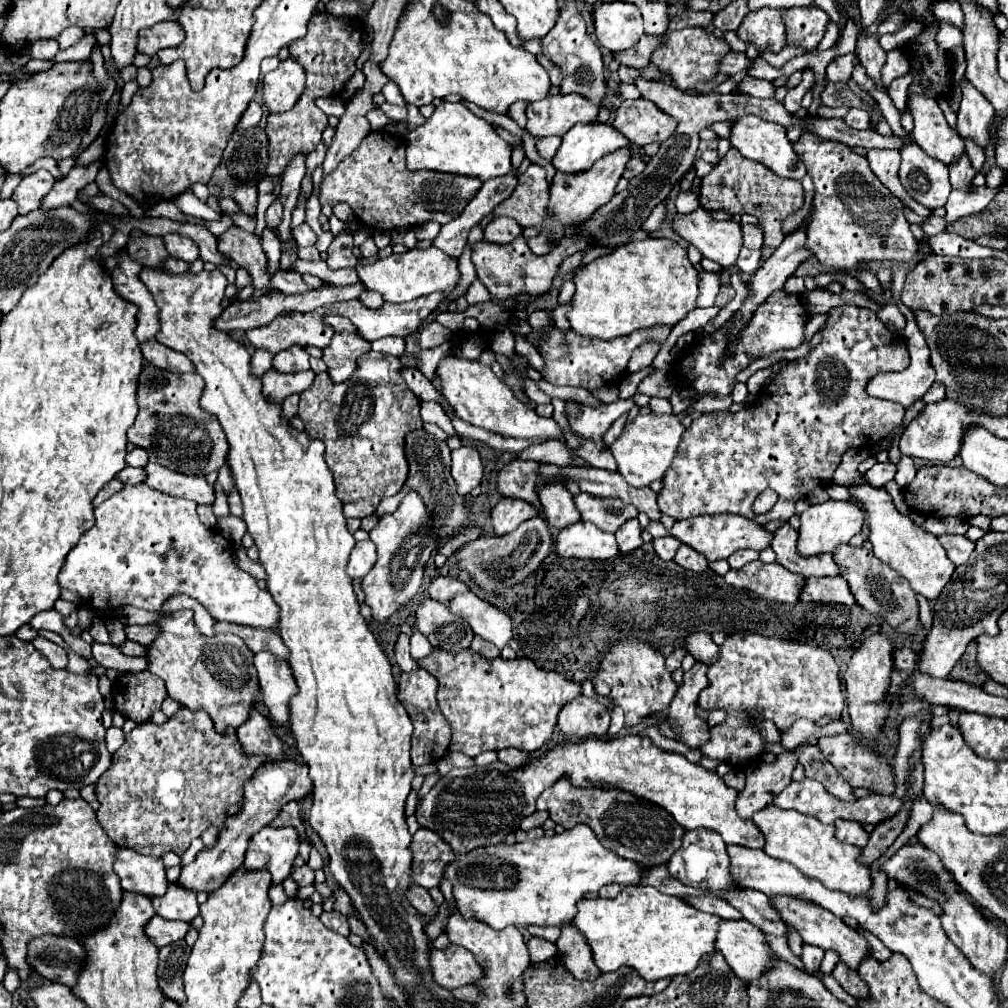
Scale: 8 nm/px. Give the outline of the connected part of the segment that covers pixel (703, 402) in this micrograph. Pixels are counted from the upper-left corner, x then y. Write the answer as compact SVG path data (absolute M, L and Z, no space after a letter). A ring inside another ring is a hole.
M703 395L699 400L692 404L691 408L701 413L727 411L732 403L733 400L730 395L723 398L712 398L708 395Z

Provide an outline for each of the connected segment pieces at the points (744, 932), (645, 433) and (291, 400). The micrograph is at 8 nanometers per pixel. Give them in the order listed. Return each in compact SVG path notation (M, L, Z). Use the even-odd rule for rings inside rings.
M721 919L715 947L723 953L735 975L745 979L747 983L749 979L761 975L761 971L769 969L771 947L765 943L765 933L761 933L745 919Z
M655 413L637 415L635 419L629 419L625 423L623 433L611 445L607 445L607 449L617 461L617 471L625 477L629 485L647 487L651 481L661 479L661 475L667 471L683 431L685 427L679 423L675 415L655 415Z
M289 395L289 397L285 397L285 401L283 401L283 417L285 419L291 419L295 413L297 413L297 405L299 405L299 395Z

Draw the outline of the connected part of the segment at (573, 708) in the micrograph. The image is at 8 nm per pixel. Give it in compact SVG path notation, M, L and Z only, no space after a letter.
M585 695L563 705L557 717L557 727L571 737L603 737L609 729L609 709Z

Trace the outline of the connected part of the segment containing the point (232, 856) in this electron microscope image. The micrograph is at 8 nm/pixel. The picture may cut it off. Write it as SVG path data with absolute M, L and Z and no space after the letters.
M273 761L273 763L261 765L255 771L255 775L249 779L249 783L245 783L243 811L235 817L227 817L227 825L225 829L221 829L217 845L213 849L203 849L191 865L185 865L181 869L177 885L191 889L195 893L215 891L221 885L221 881L225 881L235 869L243 865L247 841L277 817L281 805L303 799L311 791L311 779L307 771L309 769L305 763L293 763L293 761Z

